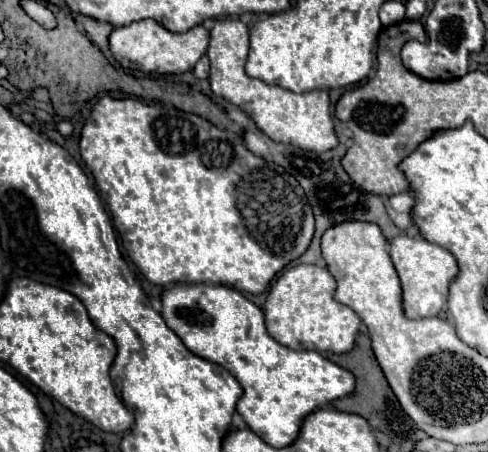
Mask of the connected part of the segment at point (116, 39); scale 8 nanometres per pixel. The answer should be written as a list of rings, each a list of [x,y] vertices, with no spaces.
[[[152,19],[136,21],[126,27],[116,27],[110,33],[110,51],[122,67],[136,67],[142,73],[186,73],[192,71],[196,61],[208,49],[208,31],[204,25],[196,25],[186,33],[170,33]]]

